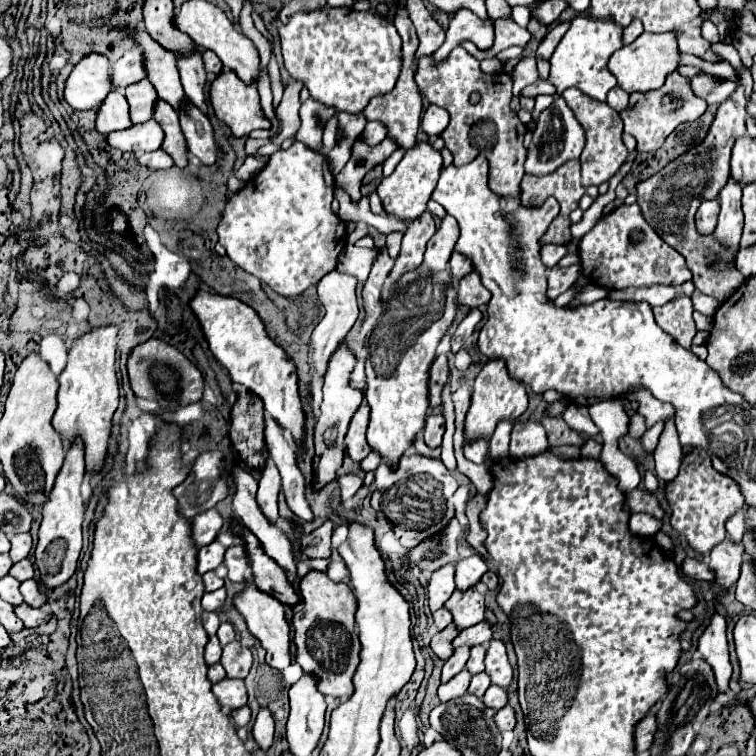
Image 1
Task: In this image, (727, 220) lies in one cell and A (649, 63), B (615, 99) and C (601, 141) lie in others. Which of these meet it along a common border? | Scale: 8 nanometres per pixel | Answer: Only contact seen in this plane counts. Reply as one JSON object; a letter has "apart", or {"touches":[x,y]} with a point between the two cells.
{"A":"apart","B":"apart","C":"apart"}

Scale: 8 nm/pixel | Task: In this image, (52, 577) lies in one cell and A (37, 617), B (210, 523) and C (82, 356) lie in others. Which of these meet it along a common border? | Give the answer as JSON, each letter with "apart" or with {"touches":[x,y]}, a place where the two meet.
{"A":"apart","B":"apart","C":{"touches":[84,448]}}

